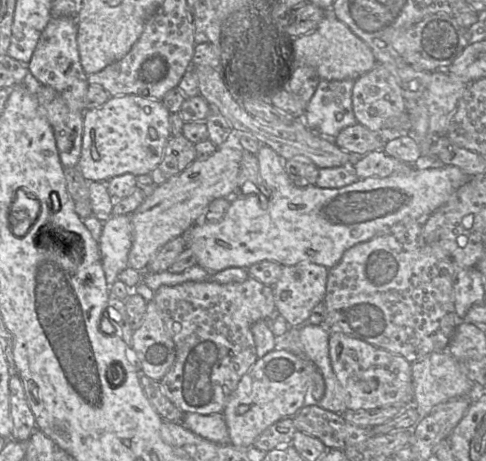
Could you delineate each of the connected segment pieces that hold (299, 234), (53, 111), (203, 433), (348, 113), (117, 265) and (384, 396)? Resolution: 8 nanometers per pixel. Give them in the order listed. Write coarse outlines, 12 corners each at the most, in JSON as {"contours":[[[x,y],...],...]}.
{"contours":[[[256,158],[267,198],[230,197],[181,236],[210,273],[261,261],[330,269],[470,179],[413,165],[297,187]],[[30,78],[51,125],[61,164],[77,167],[83,113],[72,111],[53,88]],[[223,413],[184,414],[181,423],[214,443],[230,443]],[[320,80],[304,123],[334,139],[357,123],[354,81]],[[131,214],[103,222],[98,242],[106,282],[128,268]],[[341,332],[329,357],[349,410],[413,404],[412,363]]]}

